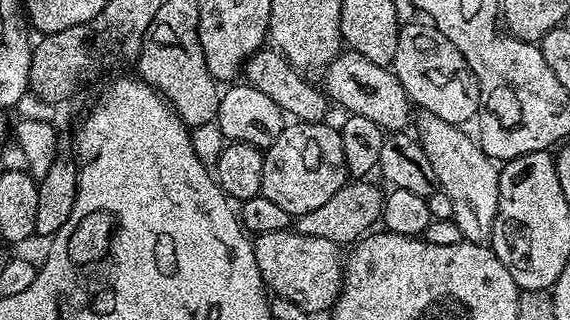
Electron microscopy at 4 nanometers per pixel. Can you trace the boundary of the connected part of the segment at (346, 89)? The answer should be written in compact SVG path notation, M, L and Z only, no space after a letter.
M345 51L331 64L325 66L323 76L325 76L323 92L326 98L330 102L338 101L346 109L344 111L346 114L371 119L371 123L386 131L405 131L410 128L411 102L392 68L376 65L363 55Z

